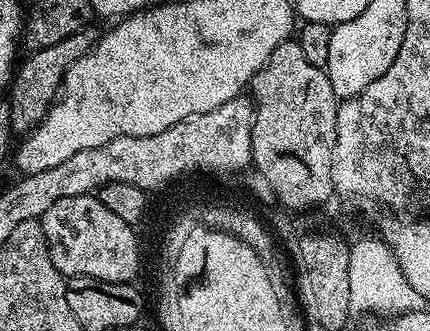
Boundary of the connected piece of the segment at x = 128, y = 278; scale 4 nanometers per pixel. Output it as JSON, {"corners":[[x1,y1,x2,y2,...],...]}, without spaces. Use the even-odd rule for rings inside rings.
{"corners":[[81,193,68,199,56,199,40,218,52,263,62,276,91,277,121,285,133,282,142,265,142,249,138,246,135,226,112,215,96,195]]}

